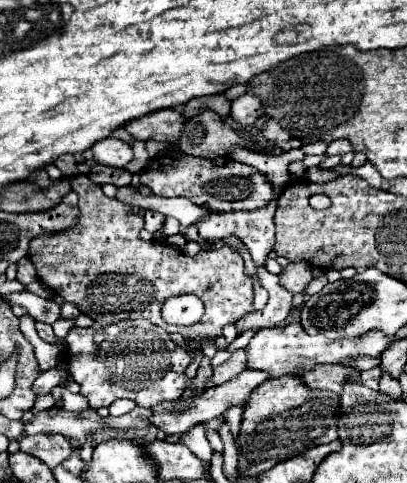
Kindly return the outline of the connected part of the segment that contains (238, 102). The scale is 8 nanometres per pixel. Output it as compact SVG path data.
M247 93L247 95L239 97L239 99L235 99L233 105L231 105L233 121L243 125L243 127L245 125L253 125L261 115L263 115L263 103L255 95Z

